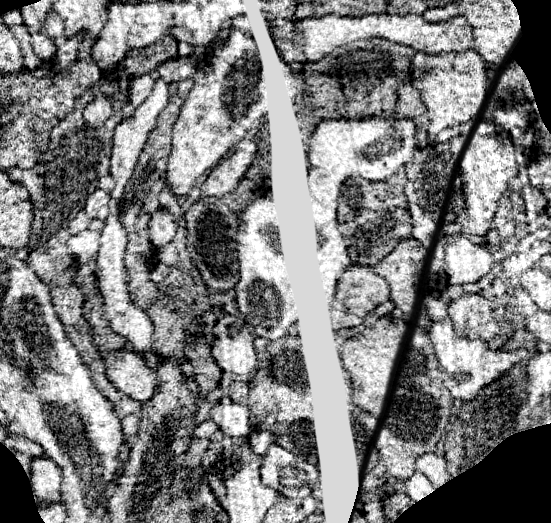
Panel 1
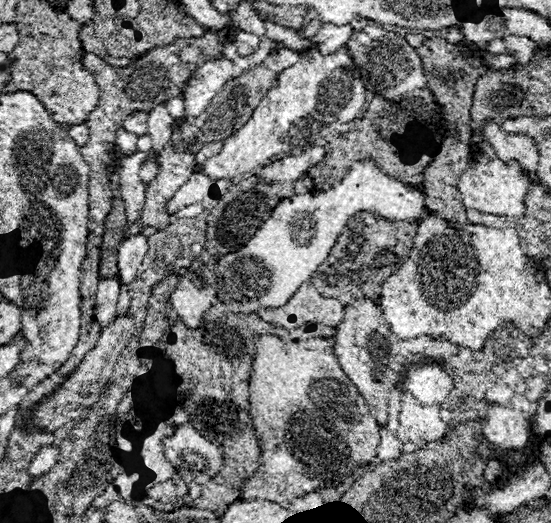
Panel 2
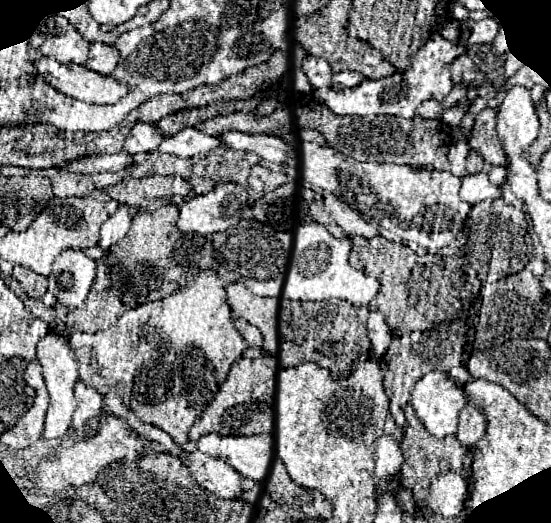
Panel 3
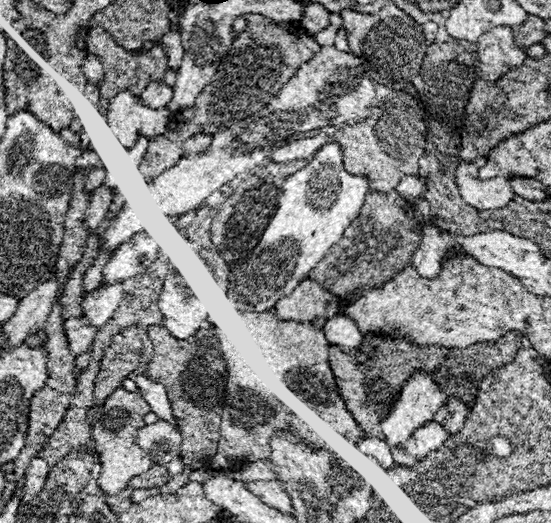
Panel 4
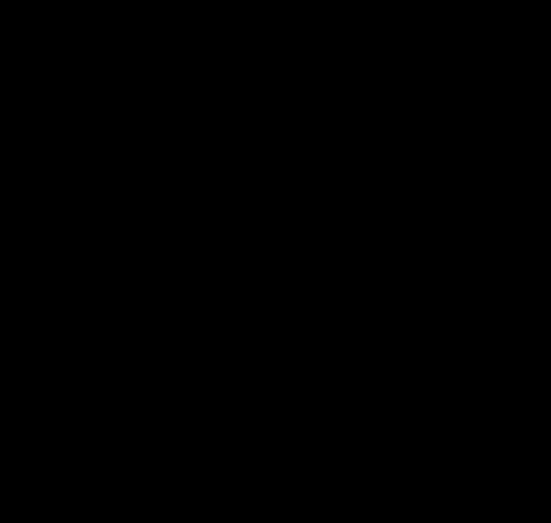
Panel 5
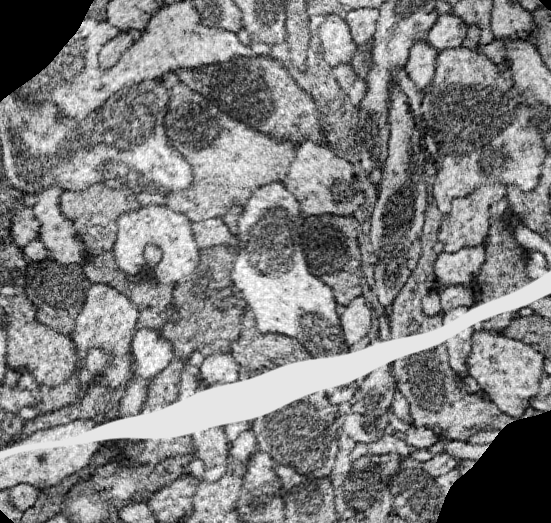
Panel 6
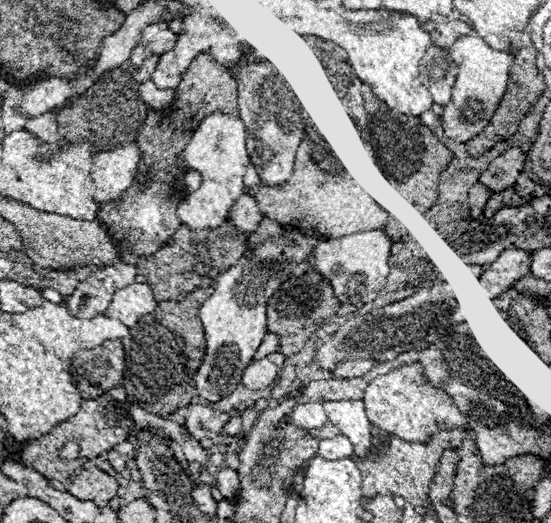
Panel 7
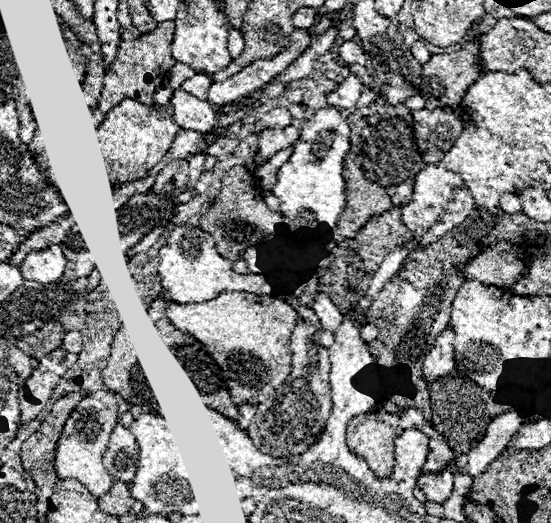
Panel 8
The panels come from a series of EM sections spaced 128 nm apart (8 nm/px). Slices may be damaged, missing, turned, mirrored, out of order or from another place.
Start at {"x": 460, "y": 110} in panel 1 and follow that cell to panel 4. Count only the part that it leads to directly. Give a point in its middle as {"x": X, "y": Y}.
{"x": 478, "y": 195}

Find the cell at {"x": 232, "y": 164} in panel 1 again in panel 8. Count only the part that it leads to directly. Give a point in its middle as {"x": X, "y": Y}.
{"x": 272, "y": 140}

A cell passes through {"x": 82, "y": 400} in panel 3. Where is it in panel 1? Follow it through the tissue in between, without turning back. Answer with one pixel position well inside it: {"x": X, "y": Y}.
{"x": 435, "y": 468}

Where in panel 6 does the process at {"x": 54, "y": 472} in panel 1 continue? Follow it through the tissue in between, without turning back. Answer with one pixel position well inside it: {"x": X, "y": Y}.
{"x": 419, "y": 66}

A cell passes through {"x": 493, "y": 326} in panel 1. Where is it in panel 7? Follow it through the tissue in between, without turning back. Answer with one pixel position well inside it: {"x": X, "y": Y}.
{"x": 156, "y": 40}

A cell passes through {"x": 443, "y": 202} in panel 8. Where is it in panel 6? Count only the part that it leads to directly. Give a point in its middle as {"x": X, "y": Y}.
{"x": 221, "y": 367}

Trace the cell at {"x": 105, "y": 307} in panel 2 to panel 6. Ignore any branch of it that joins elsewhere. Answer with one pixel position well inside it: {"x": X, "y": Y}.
{"x": 337, "y": 47}

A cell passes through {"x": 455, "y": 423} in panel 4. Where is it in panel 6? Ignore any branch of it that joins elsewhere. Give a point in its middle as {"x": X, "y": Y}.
{"x": 34, "y": 251}

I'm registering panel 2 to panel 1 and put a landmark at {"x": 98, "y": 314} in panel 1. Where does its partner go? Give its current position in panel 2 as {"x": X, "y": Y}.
{"x": 119, "y": 221}

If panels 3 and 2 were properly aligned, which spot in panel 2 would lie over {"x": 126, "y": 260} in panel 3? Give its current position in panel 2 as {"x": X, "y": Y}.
{"x": 193, "y": 391}

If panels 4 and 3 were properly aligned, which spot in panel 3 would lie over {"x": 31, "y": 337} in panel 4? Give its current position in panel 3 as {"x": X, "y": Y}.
{"x": 103, "y": 102}

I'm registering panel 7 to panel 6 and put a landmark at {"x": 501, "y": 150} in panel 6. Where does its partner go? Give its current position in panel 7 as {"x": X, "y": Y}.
{"x": 482, "y": 407}

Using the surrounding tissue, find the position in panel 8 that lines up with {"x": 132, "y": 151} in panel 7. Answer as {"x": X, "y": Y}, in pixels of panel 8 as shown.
{"x": 433, "y": 364}

